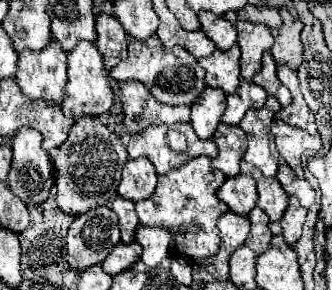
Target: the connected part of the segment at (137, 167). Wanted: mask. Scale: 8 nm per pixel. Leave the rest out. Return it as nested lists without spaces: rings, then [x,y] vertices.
[[[130,158],[122,168],[118,194],[134,202],[142,198],[150,198],[150,194],[154,194],[156,180],[158,176],[156,176],[154,164],[148,158],[136,158],[136,160]]]

